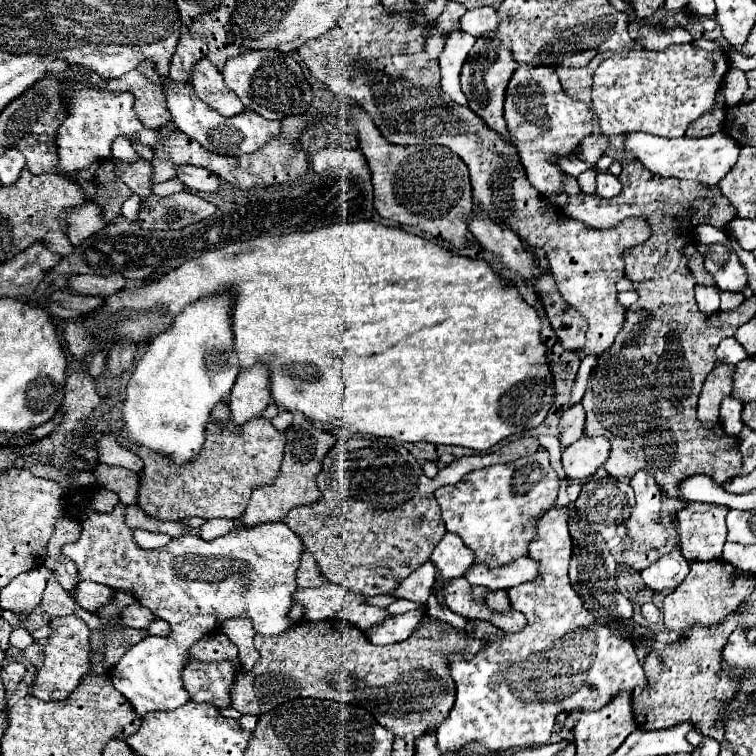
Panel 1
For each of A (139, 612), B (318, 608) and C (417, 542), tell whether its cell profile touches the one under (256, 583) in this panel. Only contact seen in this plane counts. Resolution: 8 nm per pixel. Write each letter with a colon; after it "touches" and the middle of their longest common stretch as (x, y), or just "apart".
A: touches (146, 607)
B: touches (293, 594)
C: touches (294, 532)

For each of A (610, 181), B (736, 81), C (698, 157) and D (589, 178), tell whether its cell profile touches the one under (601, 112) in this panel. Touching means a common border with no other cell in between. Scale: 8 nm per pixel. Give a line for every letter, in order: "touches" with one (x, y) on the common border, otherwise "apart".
A: apart
B: touches (725, 76)
C: touches (656, 135)
D: apart

